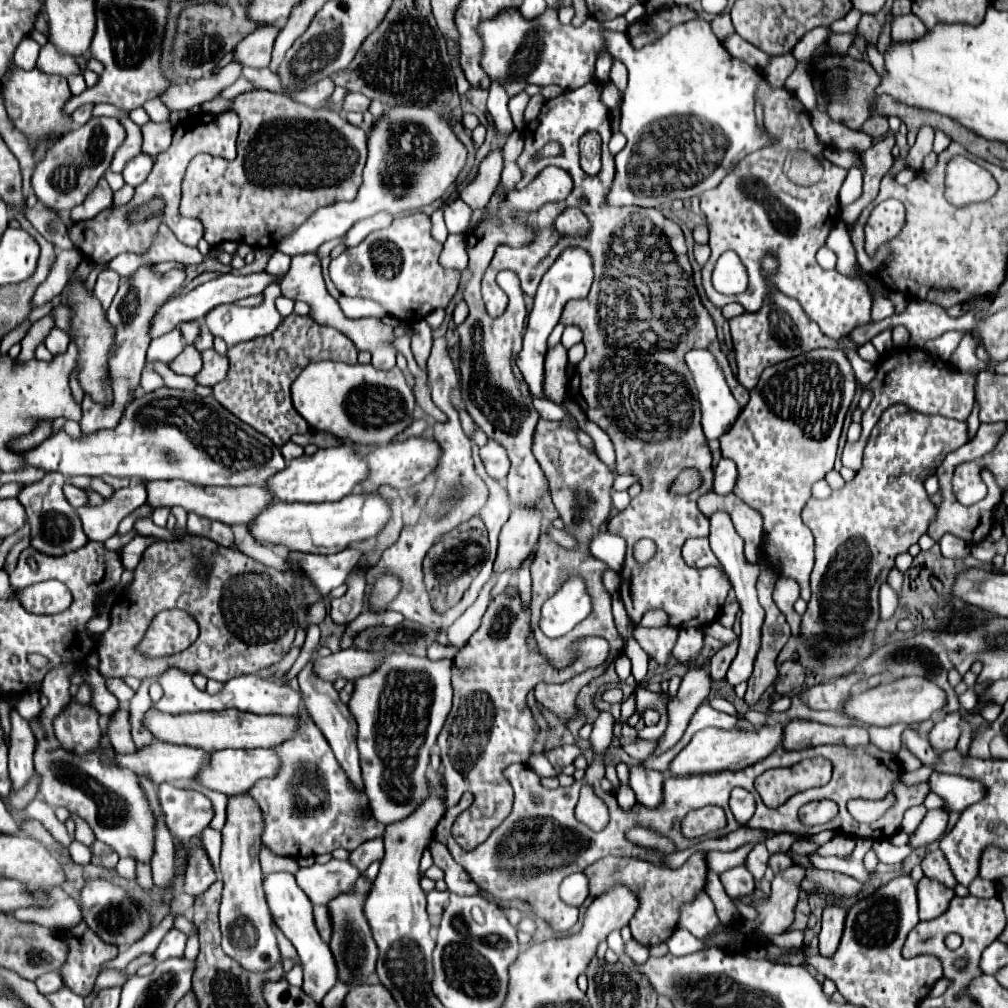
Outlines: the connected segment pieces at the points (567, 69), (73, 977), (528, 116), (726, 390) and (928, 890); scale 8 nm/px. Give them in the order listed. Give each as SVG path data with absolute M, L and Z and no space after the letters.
M518 9L502 11L494 19L488 19L480 25L480 35L484 39L484 57L482 67L490 75L492 81L506 83L508 95L516 95L524 91L528 83L536 83L540 87L558 85L566 89L578 89L590 81L594 81L594 61L596 51L604 49L602 37L598 35L598 27L610 27L612 31L626 31L628 21L624 15L612 19L610 23L598 23L596 19L588 19L582 27L562 25L558 21L556 9L546 9L540 19L524 19Z
M86 923L70 929L66 939L70 953L68 961L60 969L60 975L74 993L88 997L94 989L98 973L102 971L102 965L112 961L118 955L118 949L98 939L98 935L86 927Z
M534 95L534 97L530 99L530 103L528 103L528 107L526 107L526 113L524 113L524 123L530 123L530 121L534 121L534 119L538 117L544 101L546 101L546 99L544 99L542 95Z
M694 349L686 355L686 363L688 369L694 375L696 387L698 387L698 395L700 395L700 403L702 403L702 427L704 427L704 435L708 439L718 439L720 435L724 435L736 421L738 413L740 413L740 405L734 399L734 395L730 393L730 387L726 385L726 379L716 363L714 357L710 357L710 351L704 349Z
M922 877L918 883L918 905L920 905L920 919L930 921L940 917L950 901L954 899L954 889L948 889L940 881L930 881L928 877Z

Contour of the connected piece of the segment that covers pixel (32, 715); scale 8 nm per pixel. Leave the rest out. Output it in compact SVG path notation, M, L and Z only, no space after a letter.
M36 689L26 691L26 693L22 695L22 699L20 699L20 703L16 705L16 711L18 711L26 721L34 721L34 719L40 715L40 711L42 711L42 705L40 705L40 701L38 701L38 691L36 691Z

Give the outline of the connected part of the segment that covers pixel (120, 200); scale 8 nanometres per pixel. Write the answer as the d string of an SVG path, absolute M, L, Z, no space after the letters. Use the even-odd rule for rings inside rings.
M124 185L122 189L118 189L118 191L114 193L114 207L128 203L128 201L132 199L132 195L134 195L134 187L130 187L130 185Z

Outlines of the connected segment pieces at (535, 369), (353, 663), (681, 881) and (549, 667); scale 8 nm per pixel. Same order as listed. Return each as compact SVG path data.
M580 247L566 249L556 259L556 263L548 269L548 273L544 275L544 279L542 279L542 283L538 287L538 293L534 297L534 309L532 309L532 313L528 317L524 345L518 351L518 355L516 355L516 365L522 371L526 383L530 385L532 395L536 395L536 397L544 397L542 379L544 379L544 355L548 351L546 339L552 333L554 325L558 323L562 307L566 305L566 301L584 299L588 295L590 285L592 285L592 275L594 275L594 271L592 271L592 259L590 259L590 255L584 249L580 249Z
M350 647L344 651L332 653L324 659L314 659L314 675L324 681L336 681L338 677L354 681L374 671L378 663L380 663L380 657L376 653Z
M702 851L692 853L690 861L686 861L678 869L664 869L646 863L642 859L622 859L622 857L602 857L600 861L584 869L584 875L590 881L588 885L590 897L596 897L600 895L600 891L608 891L616 885L626 885L630 891L636 893L638 909L630 919L630 929L632 929L632 937L648 947L664 943L674 933L680 917L680 907L684 903L690 903L704 889L706 873L708 873L708 865Z
M502 591L490 601L480 627L474 631L468 643L456 653L454 663L452 663L454 703L438 735L438 745L442 753L442 767L444 767L442 775L444 775L444 785L446 785L446 805L452 807L454 803L458 803L462 793L470 792L474 795L474 803L464 813L460 813L452 825L452 835L462 849L474 849L478 843L482 843L490 835L492 827L498 827L498 823L502 823L502 819L506 819L506 815L512 811L512 787L508 779L502 775L502 769L508 767L510 763L526 763L532 753L530 747L534 743L536 731L534 731L532 713L526 705L528 691L534 689L534 685L540 681L566 683L572 677L580 675L582 671L602 665L608 657L608 643L604 639L584 637L570 645L570 651L574 651L576 655L574 661L558 669L538 651L538 647L534 649L528 647L528 635L530 635L528 609L522 605L520 591L516 591L514 597Z

